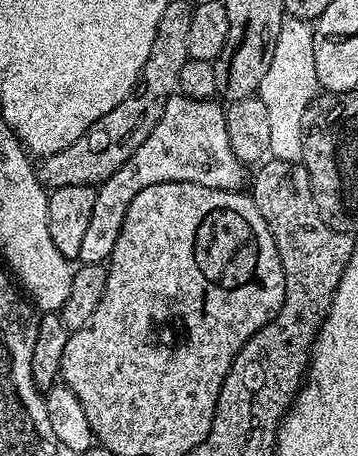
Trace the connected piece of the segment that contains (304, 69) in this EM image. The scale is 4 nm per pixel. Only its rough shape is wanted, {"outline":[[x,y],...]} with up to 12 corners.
{"outline":[[287,17],[257,94],[270,156],[298,162],[321,86],[312,22]]}

